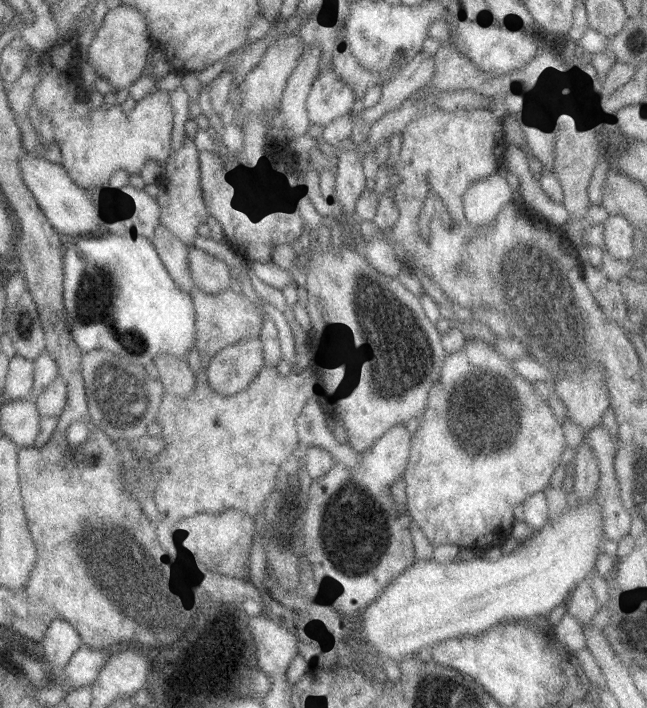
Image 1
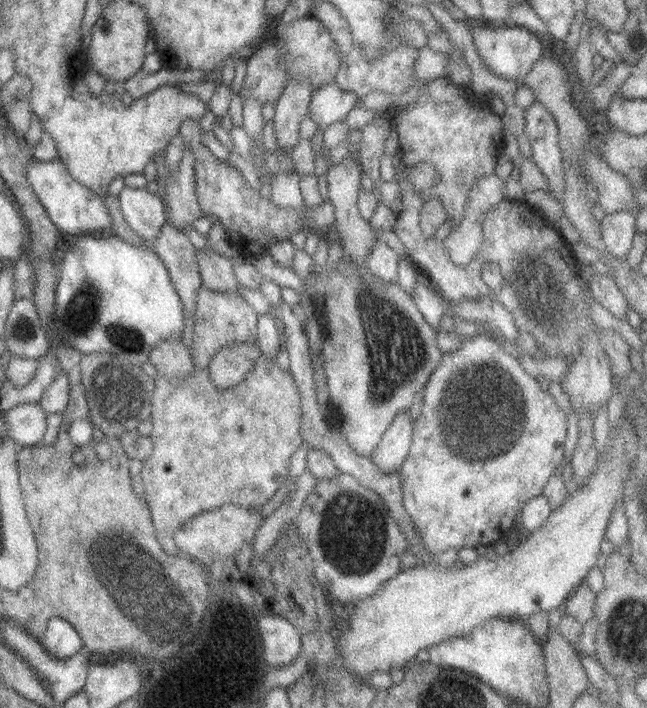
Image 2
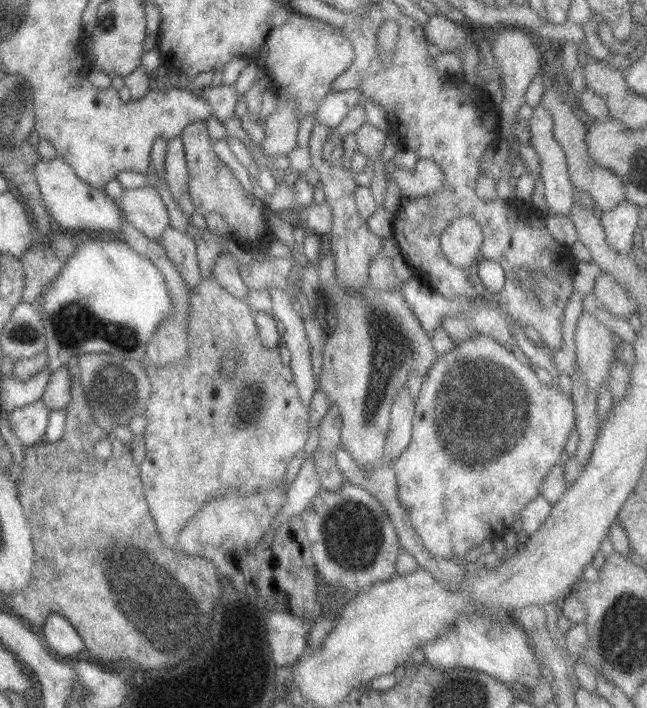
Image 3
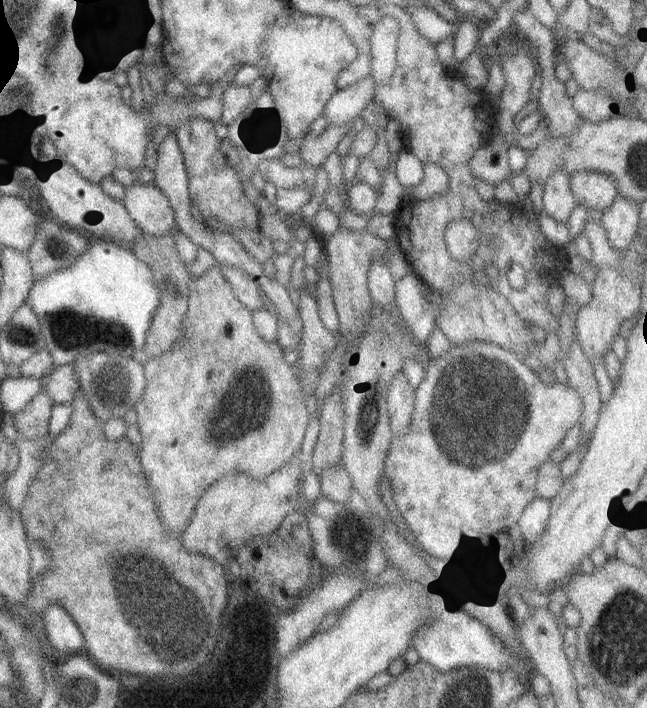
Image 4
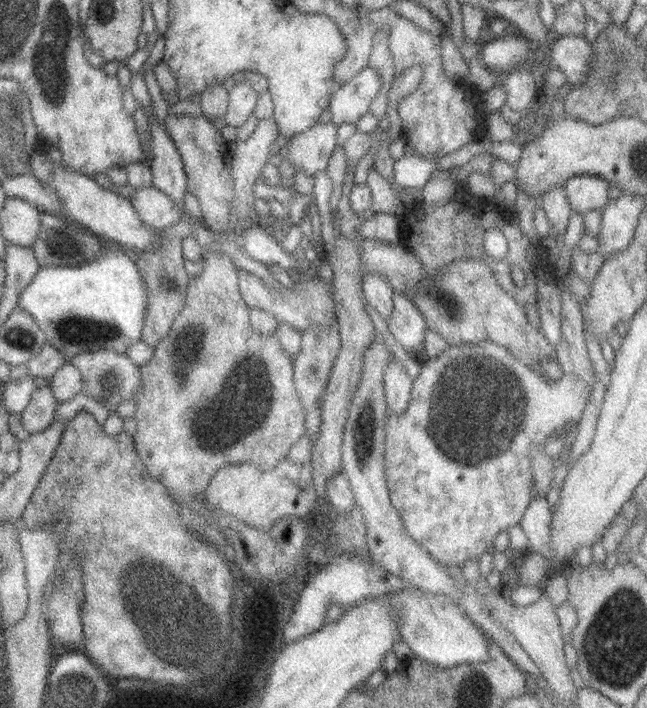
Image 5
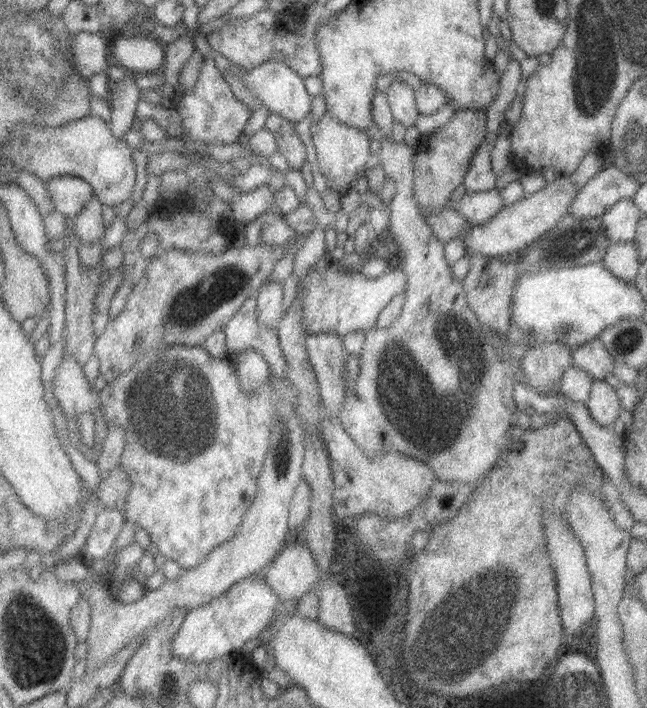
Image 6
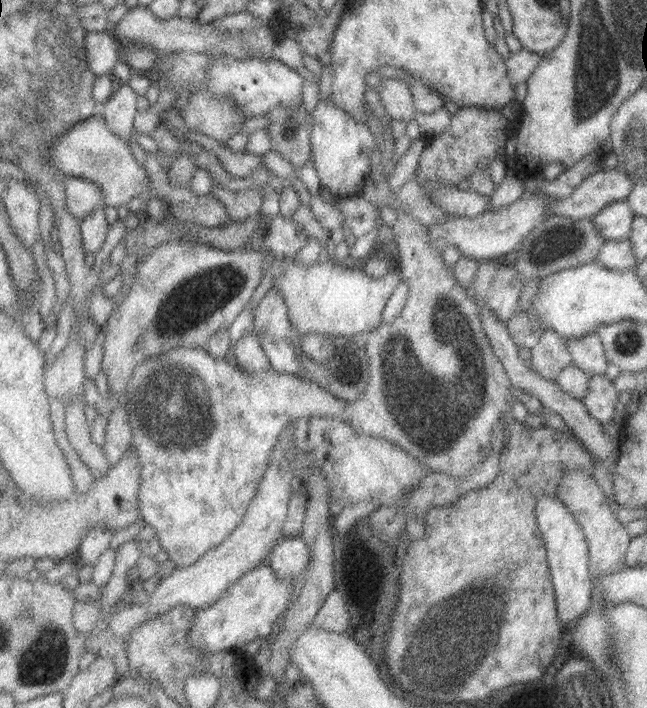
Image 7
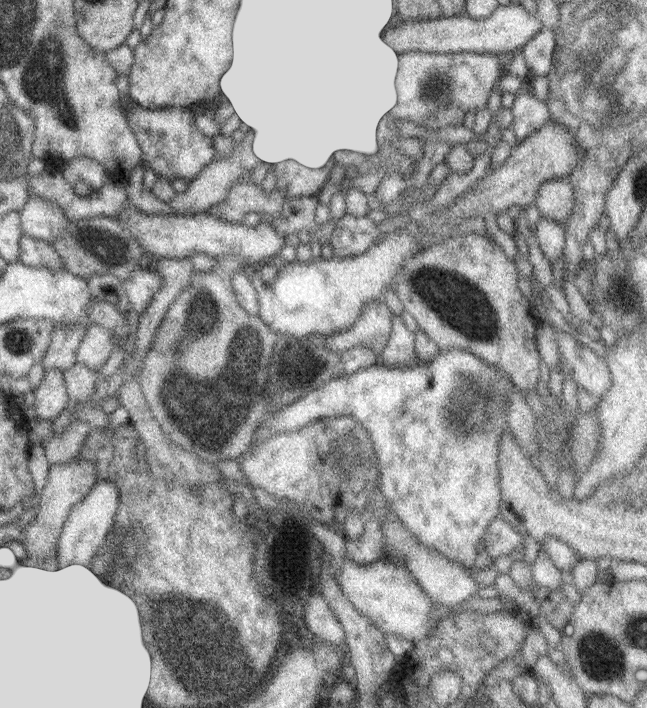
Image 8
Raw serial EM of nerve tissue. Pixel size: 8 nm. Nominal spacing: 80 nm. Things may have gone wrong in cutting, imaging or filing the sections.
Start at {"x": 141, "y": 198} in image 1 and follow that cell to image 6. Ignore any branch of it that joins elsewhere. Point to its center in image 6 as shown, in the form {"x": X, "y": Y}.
{"x": 479, "y": 208}

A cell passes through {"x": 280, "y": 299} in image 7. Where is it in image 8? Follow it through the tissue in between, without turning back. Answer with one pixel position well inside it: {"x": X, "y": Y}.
{"x": 372, "y": 328}

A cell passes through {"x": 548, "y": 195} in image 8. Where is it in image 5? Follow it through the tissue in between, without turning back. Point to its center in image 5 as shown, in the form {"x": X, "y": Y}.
{"x": 586, "y": 193}

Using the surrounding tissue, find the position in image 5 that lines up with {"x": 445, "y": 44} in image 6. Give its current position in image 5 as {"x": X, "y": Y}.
{"x": 201, "y": 44}

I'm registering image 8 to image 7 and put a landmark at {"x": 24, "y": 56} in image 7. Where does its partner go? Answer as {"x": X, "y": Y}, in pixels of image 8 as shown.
{"x": 622, "y": 56}

